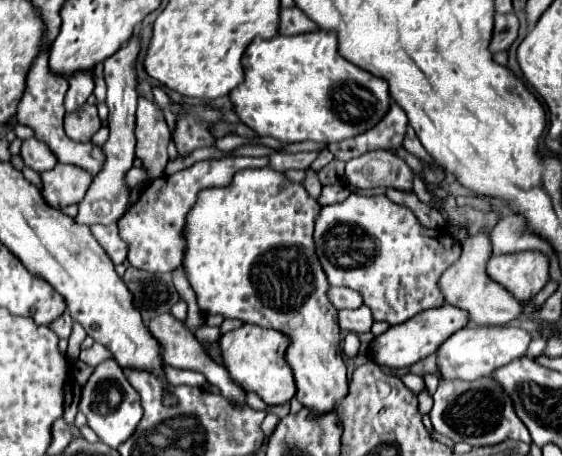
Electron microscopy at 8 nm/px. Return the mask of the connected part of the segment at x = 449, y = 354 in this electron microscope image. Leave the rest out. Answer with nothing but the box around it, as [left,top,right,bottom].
[438,325,532,381]

